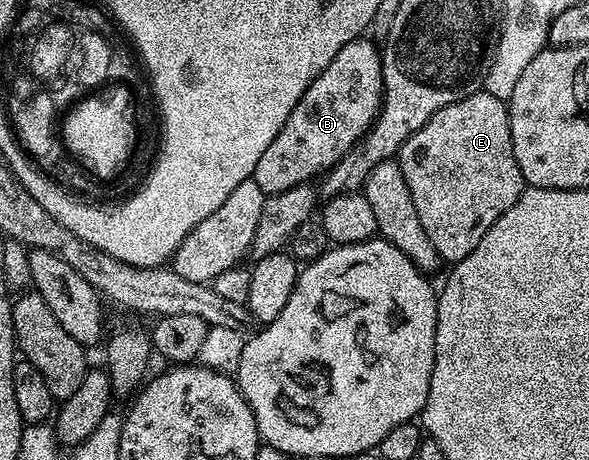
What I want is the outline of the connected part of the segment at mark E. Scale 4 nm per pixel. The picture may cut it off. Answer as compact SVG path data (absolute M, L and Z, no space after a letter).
M483 90L470 94L458 102L450 102L450 106L442 106L442 110L438 110L438 114L434 114L428 119L426 126L422 126L422 130L406 138L398 159L402 166L402 178L406 178L406 186L410 186L410 198L414 198L414 210L418 210L418 218L422 221L426 235L430 237L430 242L434 242L434 250L438 250L441 261L444 262L455 262L470 255L478 246L478 242L482 242L482 234L486 234L486 230L490 230L490 226L494 226L494 222L498 222L498 218L502 218L502 214L506 214L506 210L510 210L514 202L518 202L520 193L526 187L522 170L518 170L518 162L514 162L514 146L510 138L507 103Z

